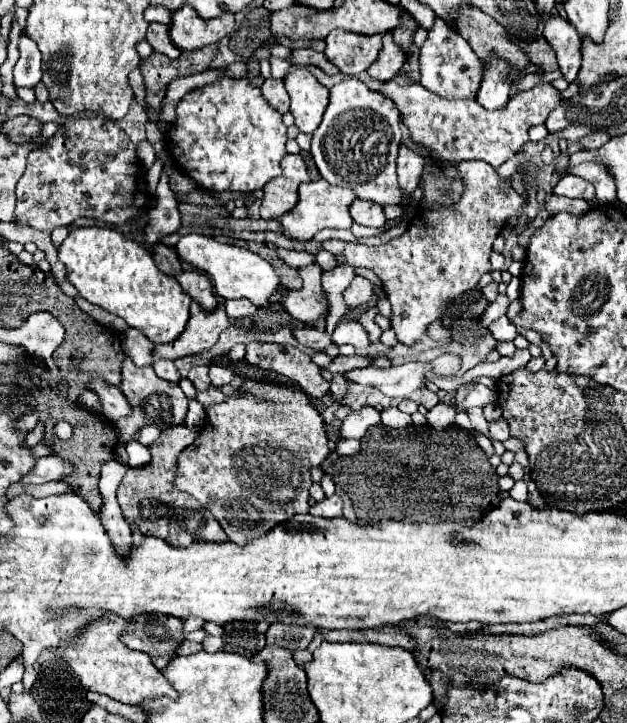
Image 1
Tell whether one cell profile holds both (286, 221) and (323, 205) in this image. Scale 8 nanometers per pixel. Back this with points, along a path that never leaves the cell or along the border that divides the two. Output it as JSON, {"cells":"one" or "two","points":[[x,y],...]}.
{"cells":"one","points":[[309,218]]}

